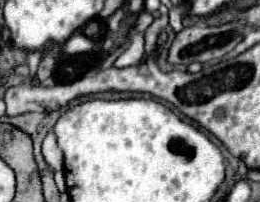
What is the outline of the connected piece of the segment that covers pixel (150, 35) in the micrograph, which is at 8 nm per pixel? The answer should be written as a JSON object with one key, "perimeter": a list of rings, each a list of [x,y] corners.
{"perimeter":[[[161,16],[161,18],[157,18],[157,20],[145,30],[145,56],[155,48],[157,36],[159,36],[159,32],[161,32],[165,26],[167,26],[167,18]]]}

